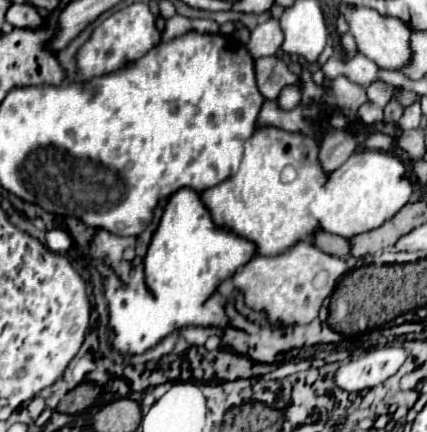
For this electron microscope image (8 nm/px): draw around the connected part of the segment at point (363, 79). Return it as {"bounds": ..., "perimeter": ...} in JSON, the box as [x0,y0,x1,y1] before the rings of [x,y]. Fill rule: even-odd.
{"bounds":[340,54,378,88],"perimeter":[[[356,54],[353,58],[342,62],[342,74],[340,75],[368,88],[376,80],[376,72],[378,72],[378,66],[374,62],[370,62],[364,54]]]}

